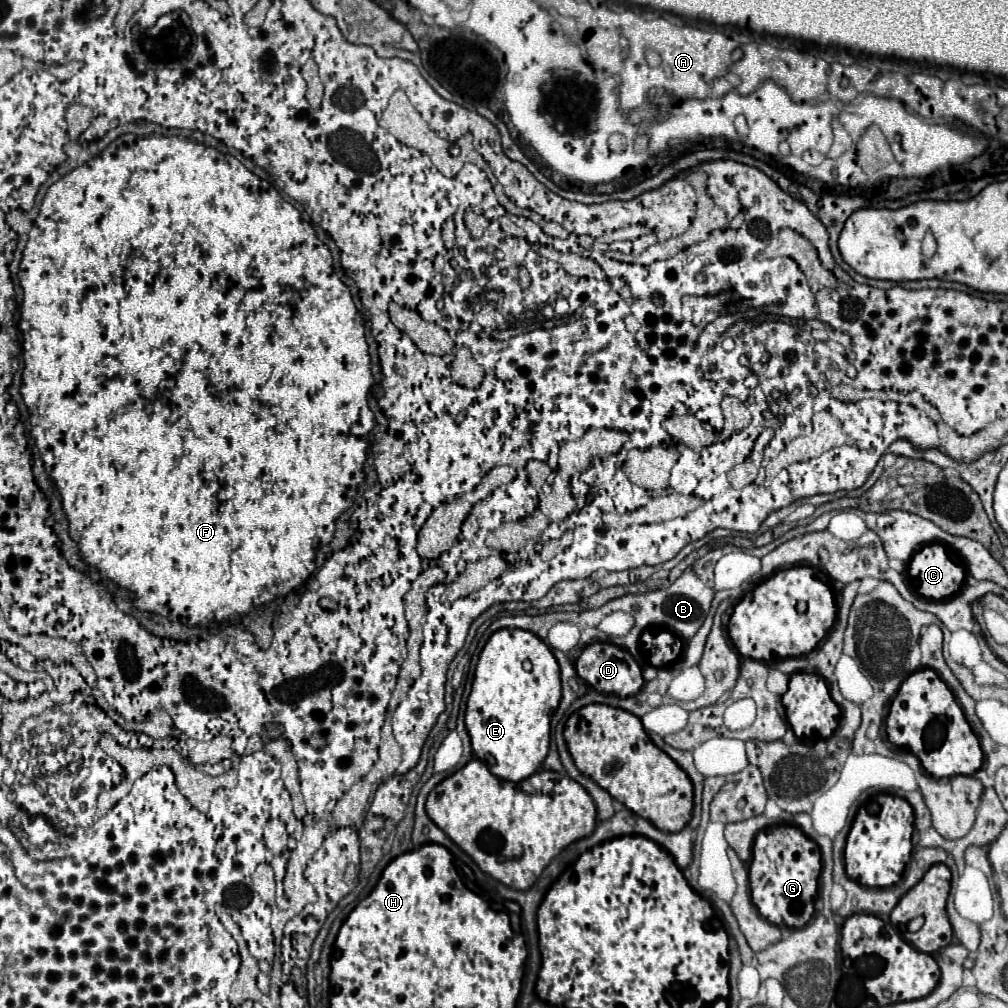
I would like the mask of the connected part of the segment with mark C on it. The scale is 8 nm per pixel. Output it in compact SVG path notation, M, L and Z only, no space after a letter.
M932 543L912 557L908 563L908 577L918 595L940 601L962 589L966 569L948 559L944 545Z

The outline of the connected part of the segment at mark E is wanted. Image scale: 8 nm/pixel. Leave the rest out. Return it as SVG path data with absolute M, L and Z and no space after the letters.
M500 629L484 645L474 681L472 693L466 703L466 729L472 741L474 755L490 769L492 775L504 781L522 781L536 773L548 755L550 745L550 715L560 701L560 669L548 649L548 645L524 629Z

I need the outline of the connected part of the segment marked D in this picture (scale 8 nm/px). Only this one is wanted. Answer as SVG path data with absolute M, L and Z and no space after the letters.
M606 641L606 643L590 643L588 647L584 647L582 655L576 661L576 673L578 673L580 679L584 679L596 691L614 693L614 695L620 695L620 697L636 695L644 685L642 669L632 659L632 655L626 649L622 649L622 647L618 647L618 645L610 643L610 641Z

